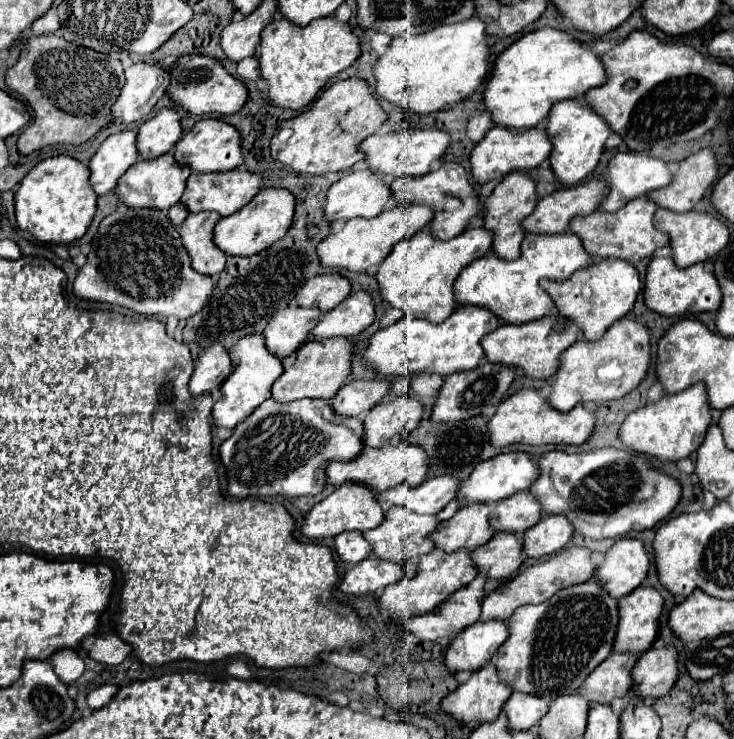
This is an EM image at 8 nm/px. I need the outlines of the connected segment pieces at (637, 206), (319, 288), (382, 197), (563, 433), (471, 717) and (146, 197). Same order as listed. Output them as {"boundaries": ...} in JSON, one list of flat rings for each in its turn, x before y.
{"boundaries":[[[641,197,641,199,629,201,625,207,621,207,615,213,595,211,585,217,573,217,569,221,569,229,571,229,571,233,575,233,581,239,583,247,589,251,591,257,597,257,597,259,617,257,617,259,625,259,625,261,637,261,633,257,639,257,639,259,651,257,657,247,669,245,669,235,665,235,653,227,655,211,657,211,657,205,651,203,649,199]],[[335,273,317,275,305,281,301,289,297,289,297,305,299,307,317,307,319,311,331,311,337,307,351,291,351,283]],[[361,169,329,187,323,217,329,223,353,217,377,217,389,199,391,189,381,181,381,175]],[[521,389,509,399,501,401,495,415,487,423,489,443,493,447,507,447,513,443,523,445,581,445,589,439,595,427,595,413,577,405,569,413,561,413,549,407,549,403,535,389]],[[493,665,475,671,471,679,459,685,441,701,441,709,459,723,487,723,497,719,511,689,499,681]],[[171,153,157,157,153,161,137,161,131,165,125,175,117,181,113,193,129,209,169,209,179,203,181,193,185,191,185,181,191,175,189,167,179,167]]]}

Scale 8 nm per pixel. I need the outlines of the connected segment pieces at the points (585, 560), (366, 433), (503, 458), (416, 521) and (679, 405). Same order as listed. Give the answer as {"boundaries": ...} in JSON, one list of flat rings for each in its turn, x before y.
{"boundaries":[[[569,547,569,549,563,549,561,553,553,555,547,561,541,561,541,563,535,563,535,565,527,567,517,577,509,579,507,585,503,583,499,589,495,589,493,593,489,593,483,599,481,621,491,621,491,619,507,621,517,607,543,603,549,597,553,597,559,589,565,589,565,587,577,585,577,583,585,583,587,579,593,577,593,571,595,571,595,565,591,561,591,551,589,549,585,549,585,547]],[[397,397,395,401,375,405,363,417,363,443,367,447,381,447,385,441,399,435,403,429,413,431,423,417,423,405,411,397]],[[523,451,501,453,497,457,481,461,473,469,469,479,465,479,459,485,457,501,459,501,461,507,471,505,471,503,495,503,495,501,501,501,505,497,511,497,511,495,519,493,519,491,527,491,529,481,533,481,533,473,537,473,537,463,533,459,529,459,527,453,523,453]],[[391,507,389,511,385,511,383,523,371,531,365,531,363,537,369,541,373,555,377,559,395,561,395,563,415,561,421,555,427,555,435,549,435,545,429,543,429,533,437,527,437,523,439,521,435,515,417,515,417,513,411,513,409,509,403,509,403,507]],[[697,383,677,395,663,395,657,403,649,403,629,413,619,429,619,439,633,451,657,457,659,461,675,463,679,459,691,457,697,451,701,441,705,439,711,419,713,415,709,413,705,387]]]}

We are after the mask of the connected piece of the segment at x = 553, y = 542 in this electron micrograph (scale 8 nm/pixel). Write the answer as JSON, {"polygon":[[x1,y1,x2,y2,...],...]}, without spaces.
{"polygon":[[541,517,537,525,523,533,523,553,531,559,547,557,567,545,573,527,565,517]]}

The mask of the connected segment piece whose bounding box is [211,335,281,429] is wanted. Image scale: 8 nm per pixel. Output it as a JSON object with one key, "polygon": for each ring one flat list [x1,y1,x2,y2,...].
{"polygon":[[261,335,243,337,241,341,237,341,231,347,229,357,233,363,233,371,221,385,221,397,213,405,211,415,217,427,233,429,241,421,245,421,245,417,249,417,249,413,253,413,253,409,257,409,261,401,269,399,269,385,273,385,273,381,281,375,281,359,269,357,269,353,265,353,265,341,261,341]]}

